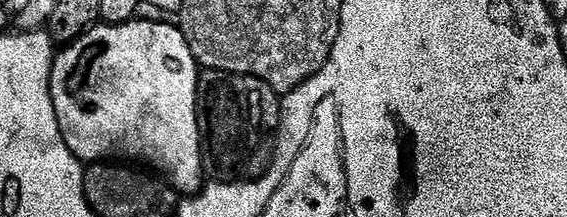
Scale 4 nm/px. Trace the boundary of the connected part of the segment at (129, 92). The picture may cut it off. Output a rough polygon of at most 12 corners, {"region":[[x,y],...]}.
{"region":[[103,22],[50,96],[83,164],[204,186],[200,68],[181,26]]}

